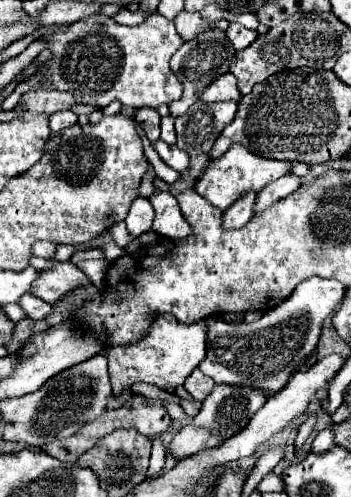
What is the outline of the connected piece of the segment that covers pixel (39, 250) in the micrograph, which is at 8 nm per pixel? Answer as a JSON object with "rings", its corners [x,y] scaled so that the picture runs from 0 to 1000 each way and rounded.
{"rings":[[[111,485],[111,489],[100,489],[100,497],[94,497],[94,513],[128,517],[128,521],[145,521],[145,517],[157,513],[157,505],[162,505],[162,493],[145,489],[145,485]]]}

